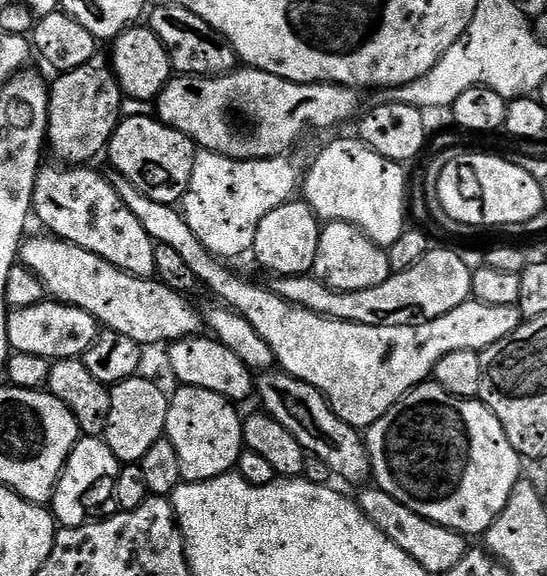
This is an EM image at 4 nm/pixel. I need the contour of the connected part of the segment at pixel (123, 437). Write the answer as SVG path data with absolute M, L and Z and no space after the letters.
M133 376L115 383L109 393L108 423L102 437L121 464L139 464L151 445L165 437L168 398L150 379L140 377Z

